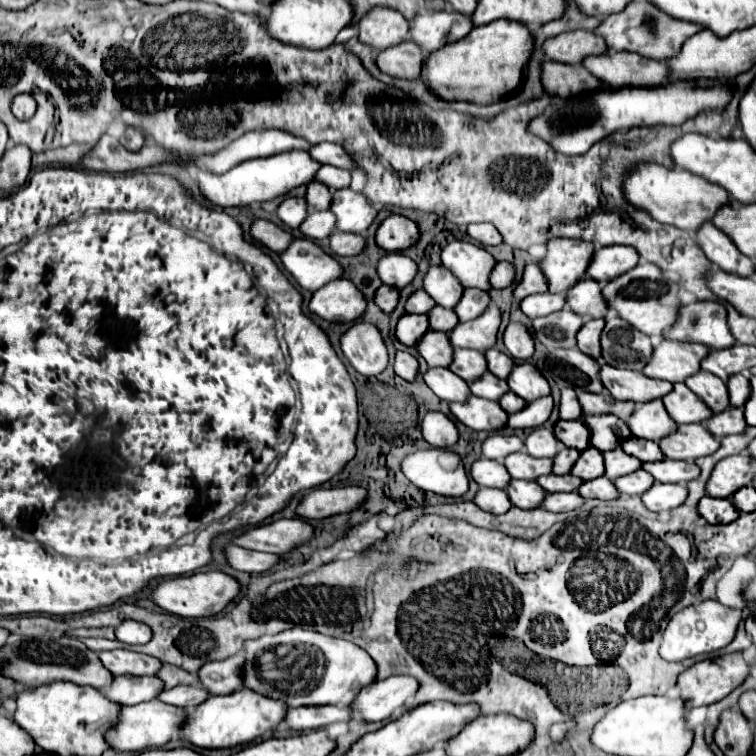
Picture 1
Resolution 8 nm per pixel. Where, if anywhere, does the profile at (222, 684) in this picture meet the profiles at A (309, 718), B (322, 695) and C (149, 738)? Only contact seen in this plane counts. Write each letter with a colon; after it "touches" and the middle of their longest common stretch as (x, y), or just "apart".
A: apart
B: touches (240, 670)
C: apart

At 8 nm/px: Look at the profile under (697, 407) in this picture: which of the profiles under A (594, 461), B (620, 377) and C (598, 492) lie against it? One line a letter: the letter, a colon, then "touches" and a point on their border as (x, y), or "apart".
A: apart
B: touches (668, 392)
C: apart

